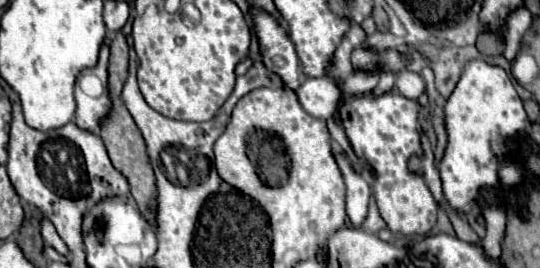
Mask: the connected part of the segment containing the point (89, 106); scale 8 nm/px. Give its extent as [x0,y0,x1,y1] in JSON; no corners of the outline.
[75,91,111,131]

